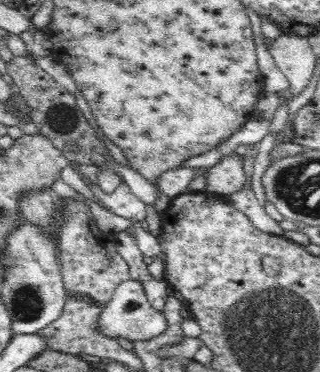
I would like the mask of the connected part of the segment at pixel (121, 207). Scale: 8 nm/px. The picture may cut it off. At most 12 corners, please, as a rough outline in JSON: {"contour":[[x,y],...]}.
{"contour":[[125,183],[114,194],[91,185],[96,201],[145,225],[147,207]]}

